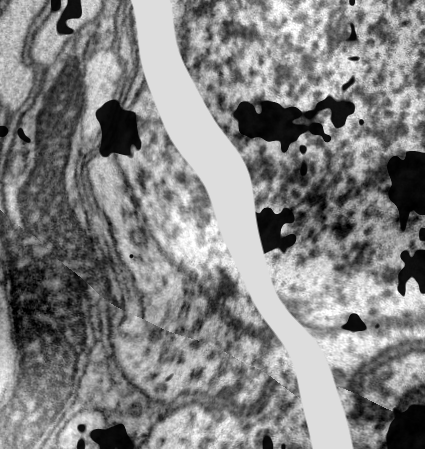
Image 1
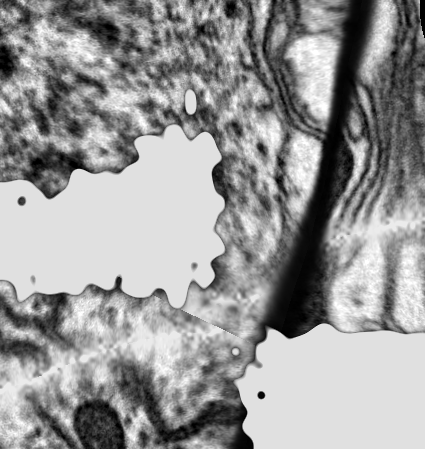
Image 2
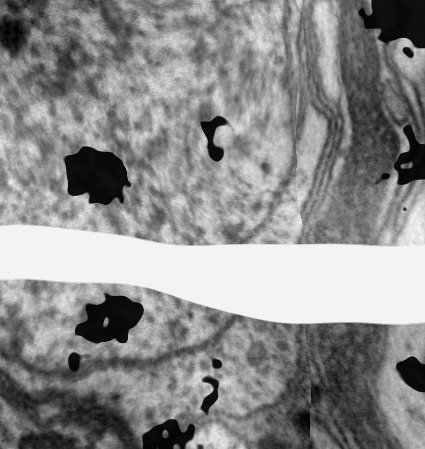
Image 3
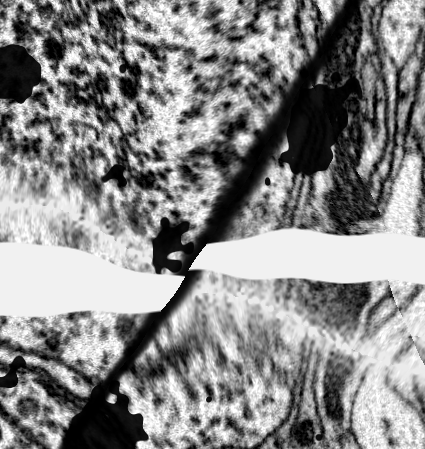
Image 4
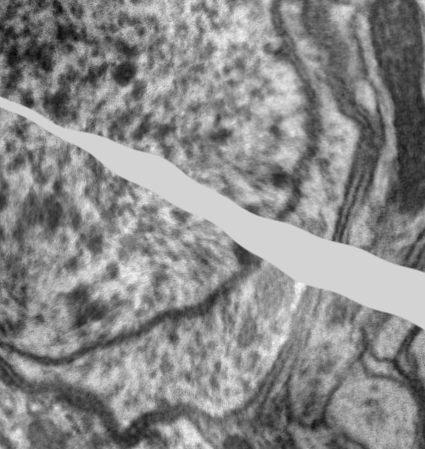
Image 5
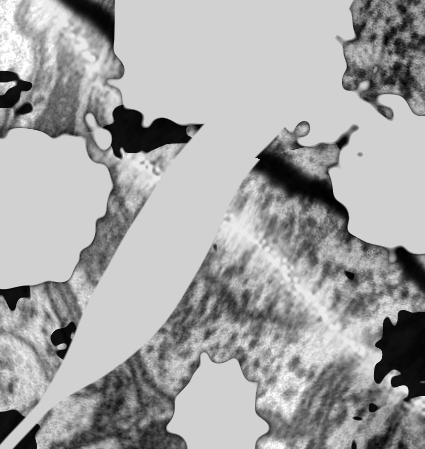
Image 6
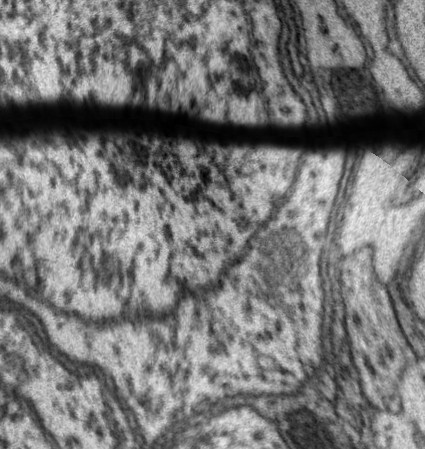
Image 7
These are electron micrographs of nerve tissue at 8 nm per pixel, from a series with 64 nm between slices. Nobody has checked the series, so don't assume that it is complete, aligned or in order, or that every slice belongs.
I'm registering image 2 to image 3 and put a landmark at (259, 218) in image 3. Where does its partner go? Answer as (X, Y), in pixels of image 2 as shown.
(275, 226)

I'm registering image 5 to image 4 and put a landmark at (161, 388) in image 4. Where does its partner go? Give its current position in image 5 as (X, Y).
(145, 339)

